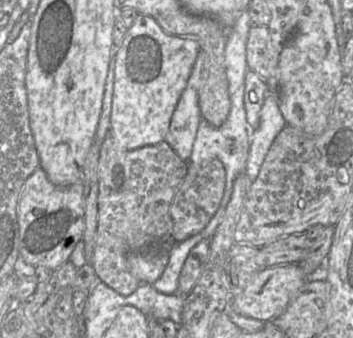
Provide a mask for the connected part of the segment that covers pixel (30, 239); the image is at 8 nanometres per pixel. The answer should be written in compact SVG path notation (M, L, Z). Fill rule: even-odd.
M37 168L25 181L17 204L19 224L19 257L34 268L45 266L51 270L69 261L85 230L84 186L78 181L68 187L53 184L45 171ZM38 209L39 215L34 215Z

